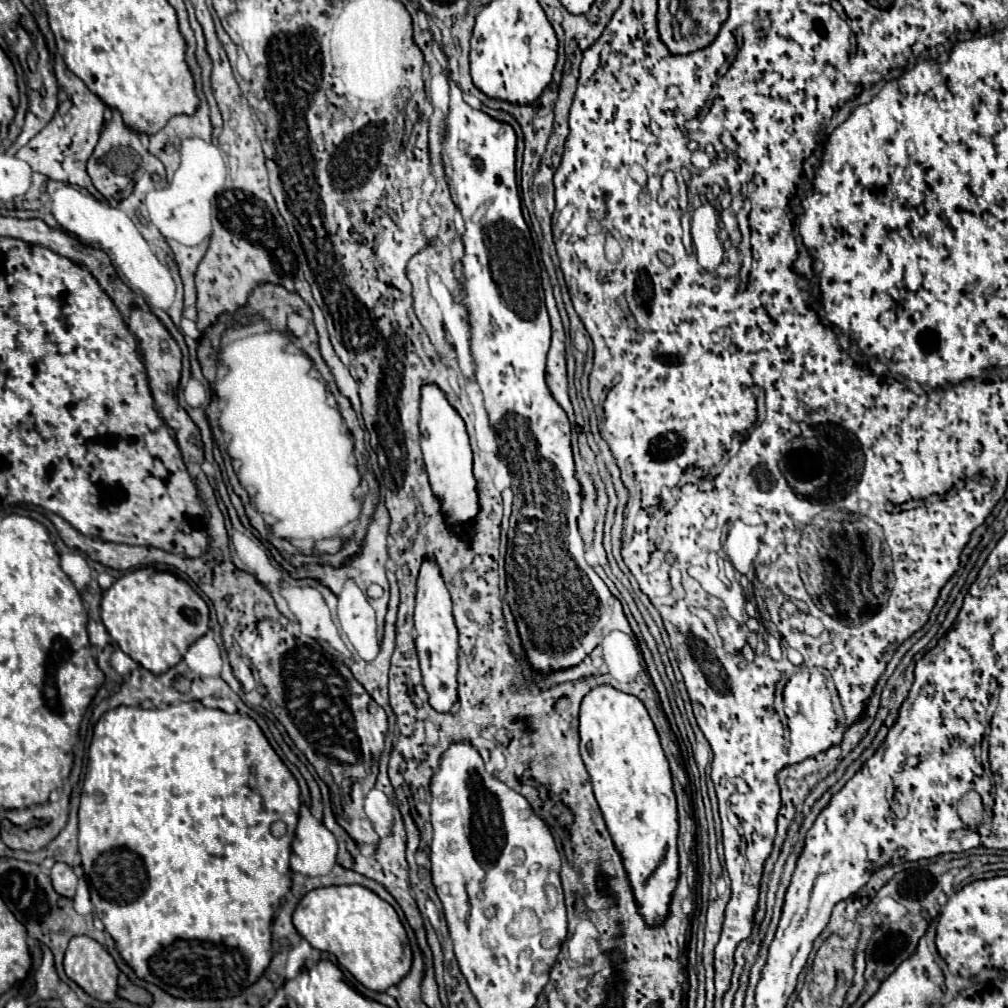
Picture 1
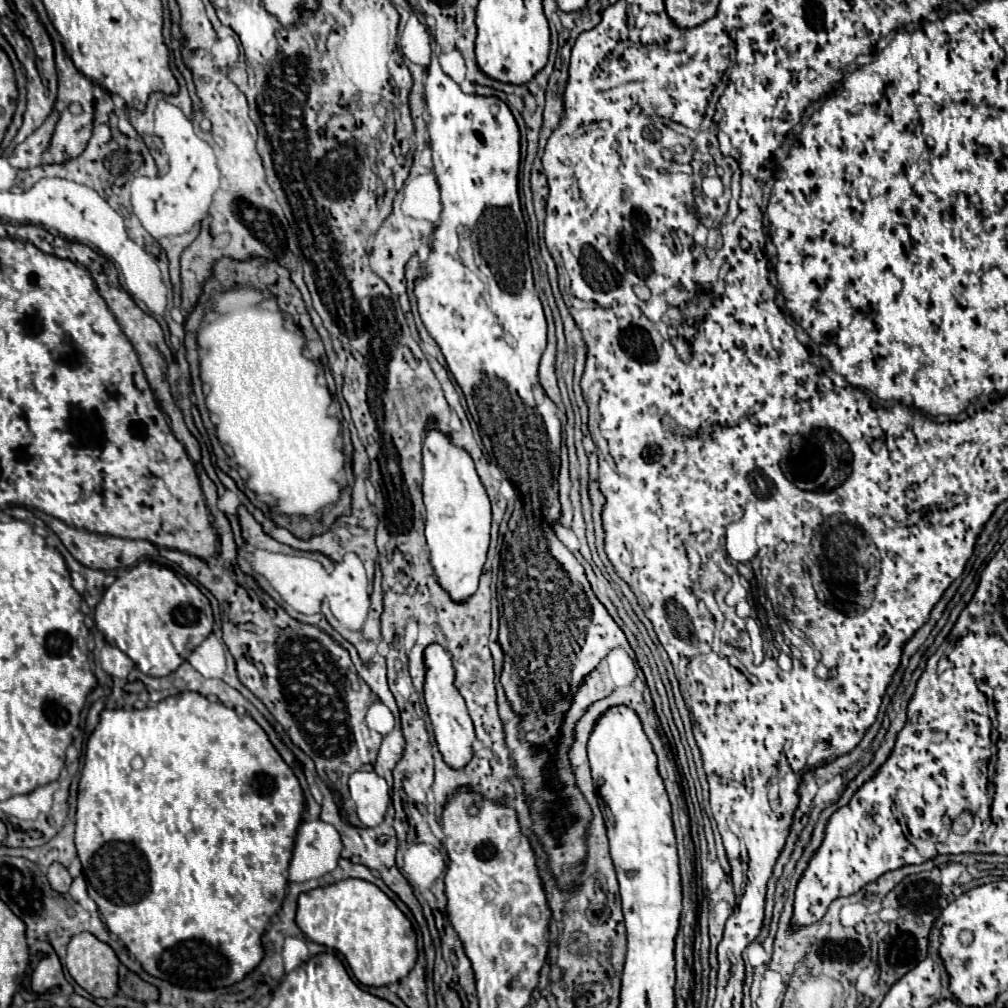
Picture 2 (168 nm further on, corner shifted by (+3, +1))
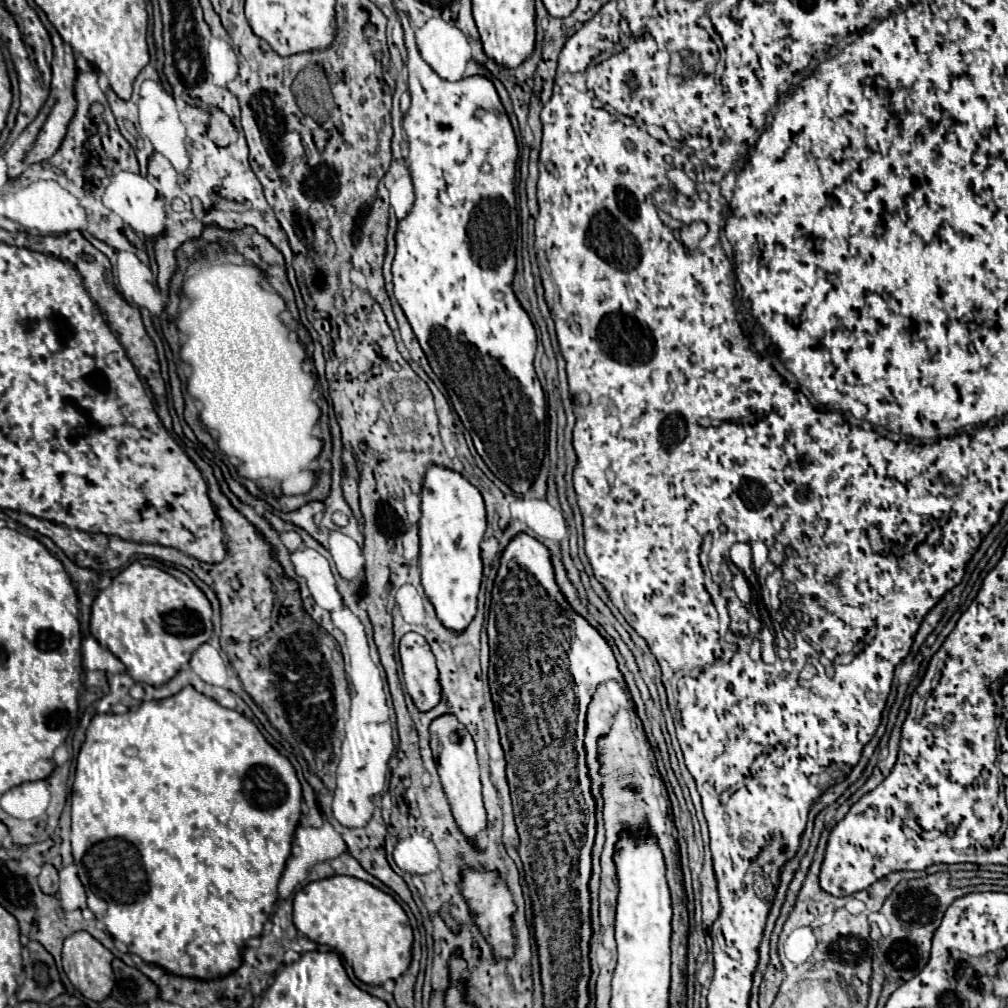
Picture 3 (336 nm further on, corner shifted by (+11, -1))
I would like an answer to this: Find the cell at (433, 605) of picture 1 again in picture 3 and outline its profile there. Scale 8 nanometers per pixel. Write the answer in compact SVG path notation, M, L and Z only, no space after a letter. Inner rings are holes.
M444 714L430 724L430 746L432 746L434 758L438 762L438 774L440 774L440 780L442 780L444 794L450 802L454 820L456 820L460 832L472 844L472 848L480 852L480 846L478 846L476 838L482 830L486 830L488 822L486 822L486 810L484 810L482 796L480 796L480 776L478 776L474 740L468 734L464 724L460 724L452 714Z

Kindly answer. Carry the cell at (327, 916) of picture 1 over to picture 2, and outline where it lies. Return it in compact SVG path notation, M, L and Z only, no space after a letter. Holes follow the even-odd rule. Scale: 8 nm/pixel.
M342 880L300 894L296 924L316 944L340 952L364 986L388 986L404 978L416 962L416 932L398 906L366 880Z

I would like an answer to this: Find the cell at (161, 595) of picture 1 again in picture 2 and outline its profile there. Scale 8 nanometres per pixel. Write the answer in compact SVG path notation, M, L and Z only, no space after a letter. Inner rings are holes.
M144 560L116 578L96 604L96 626L110 646L120 648L148 676L168 676L212 632L208 598L192 584L184 584L170 568Z

